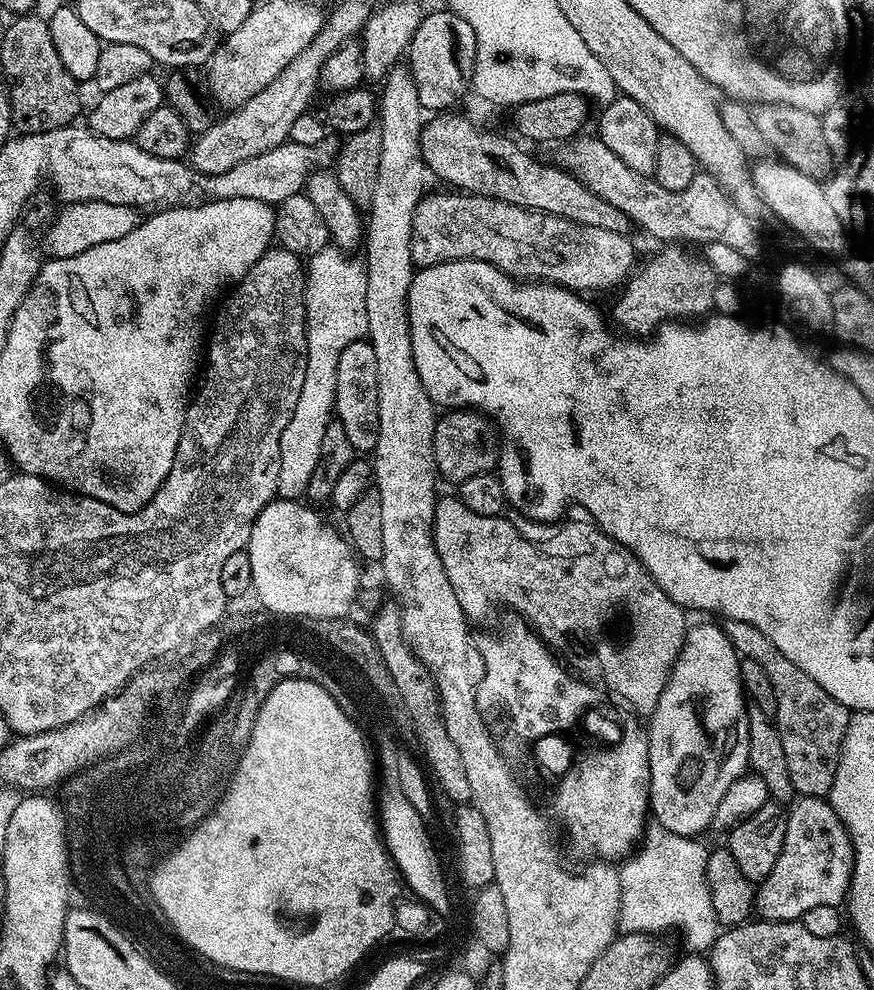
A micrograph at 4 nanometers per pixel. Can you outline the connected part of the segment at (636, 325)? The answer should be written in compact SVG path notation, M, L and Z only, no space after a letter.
M683 247L665 248L668 248L665 252L658 253L653 260L646 261L644 265L641 263L635 269L634 275L623 285L624 293L612 312L613 318L628 331L625 333L633 337L651 337L662 324L692 322L707 317L714 309L714 290L718 283L716 273L699 255L696 257L683 252L688 251Z

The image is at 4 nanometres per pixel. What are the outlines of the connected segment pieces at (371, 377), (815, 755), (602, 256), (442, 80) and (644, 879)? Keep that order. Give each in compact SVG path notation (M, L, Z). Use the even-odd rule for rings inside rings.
M367 339L350 342L338 354L336 374L335 419L340 421L350 446L357 453L371 453L378 442L378 364L374 362L374 350Z
M728 620L723 631L729 642L743 659L758 662L762 670L766 670L766 678L770 678L770 686L774 690L776 711L774 723L776 733L782 742L782 750L786 756L786 770L790 776L793 793L797 797L827 797L836 773L836 759L840 757L844 735L848 729L849 709L843 708L810 674L802 674L790 658L786 658L762 634L762 630L754 630L754 626L746 626L746 622Z
M428 194L416 207L412 263L417 269L448 260L481 260L517 282L555 282L561 288L584 294L587 288L612 288L627 281L637 263L636 248L622 233L580 226L566 217L519 208L490 197L454 195Z
M451 10L429 11L410 42L406 53L406 64L412 69L414 86L418 86L418 102L422 102L422 106L432 114L451 109L453 107L451 104L464 91L466 93L469 91L472 83L472 71L476 65L476 35L474 29L470 27L470 22L466 22L466 18L456 16Z
M671 834L663 838L664 844L660 840L652 840L645 848L637 847L619 865L619 927L628 934L657 934L681 928L684 940L692 947L689 949L693 953L707 953L718 935L718 921L714 906L710 906L708 887L704 882L705 853L700 853L695 839ZM672 852L684 856L684 860L679 860Z

